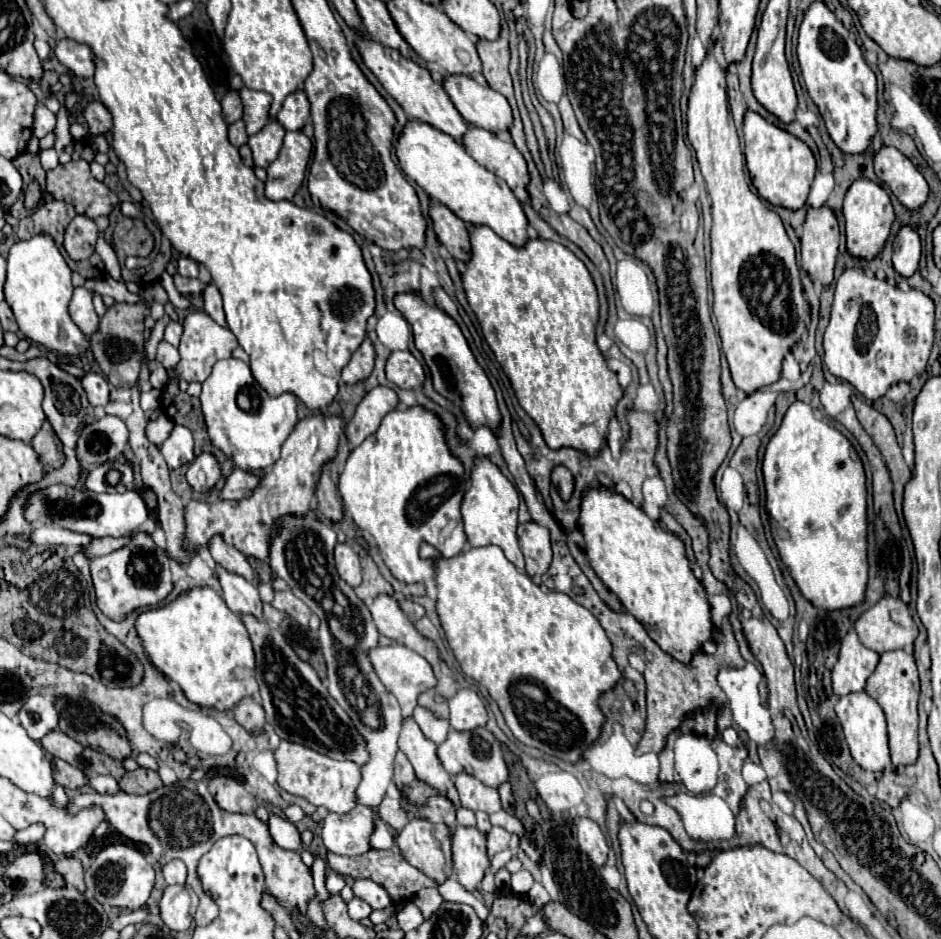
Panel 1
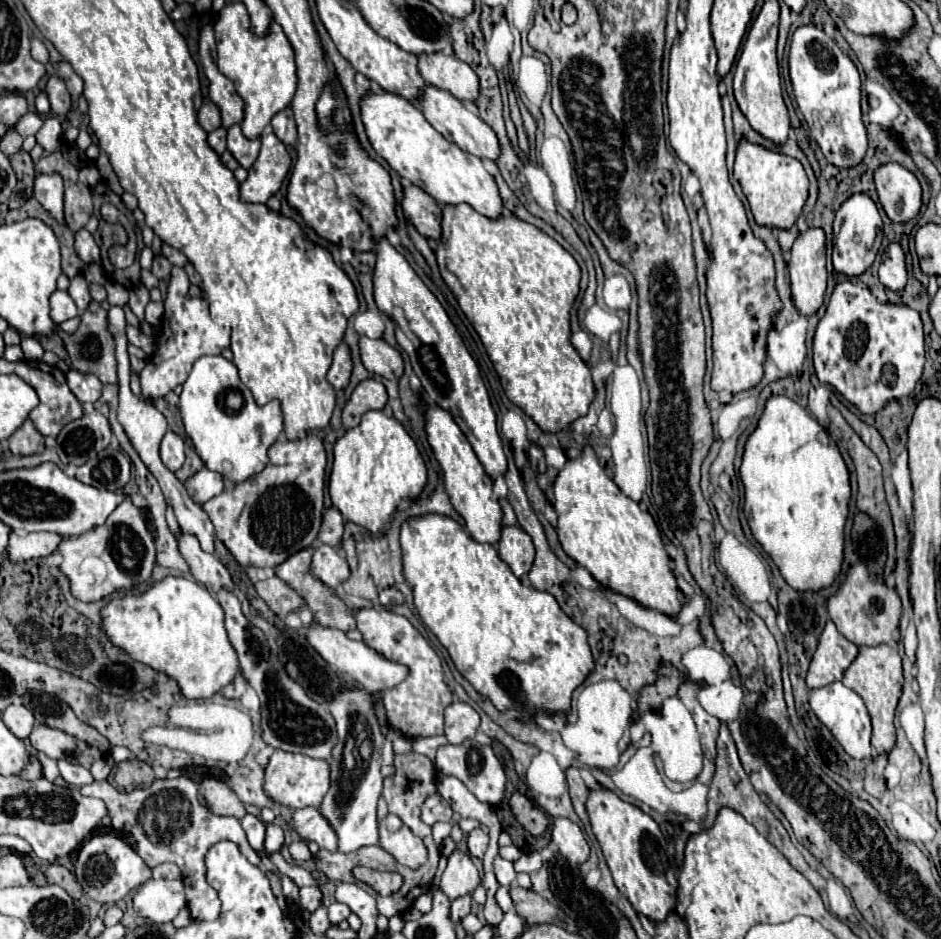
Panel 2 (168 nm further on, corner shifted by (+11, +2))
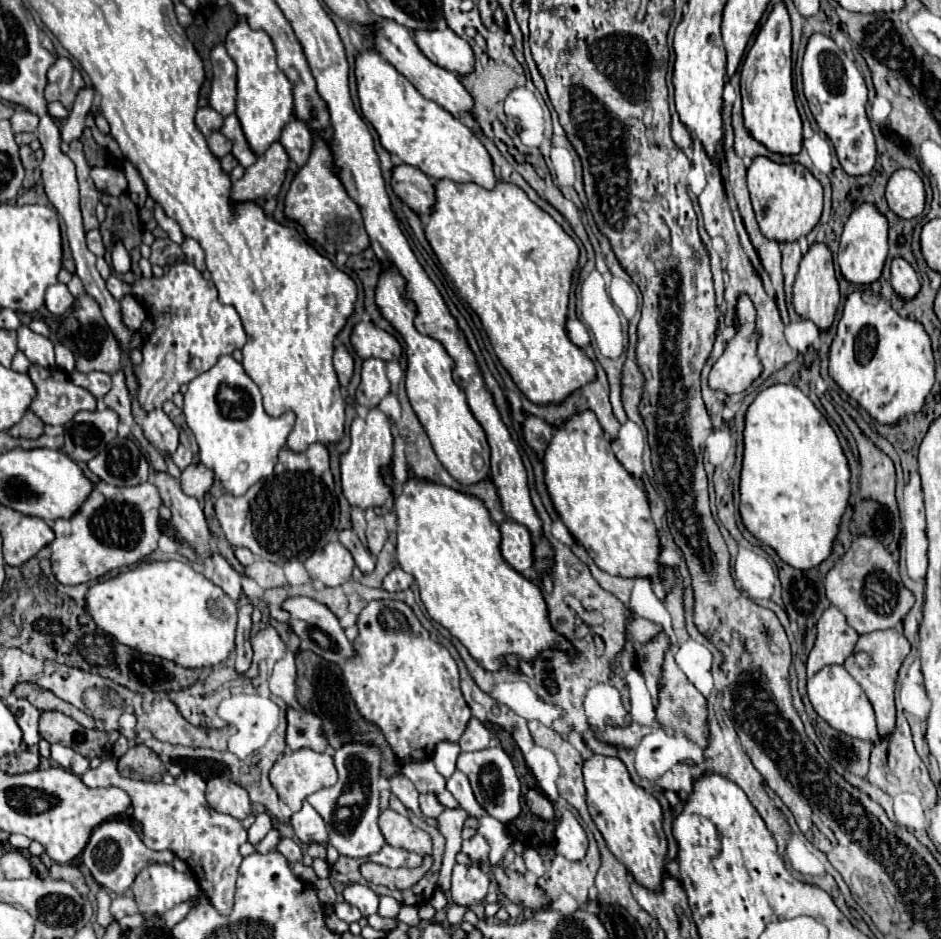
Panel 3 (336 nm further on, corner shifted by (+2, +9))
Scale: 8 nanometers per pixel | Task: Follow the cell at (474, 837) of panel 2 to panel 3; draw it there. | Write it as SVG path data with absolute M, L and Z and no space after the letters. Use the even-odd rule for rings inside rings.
M474 834L470 840L462 842L462 852L474 862L486 862L490 846L488 846L486 838L482 838L482 834Z

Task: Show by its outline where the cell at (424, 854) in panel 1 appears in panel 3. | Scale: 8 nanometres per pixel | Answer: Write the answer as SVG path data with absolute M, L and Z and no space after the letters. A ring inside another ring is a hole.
M390 808L384 810L380 814L380 830L390 846L398 846L408 852L416 852L422 858L430 856L430 860L432 860L430 836L424 830L416 828L406 816L402 816Z

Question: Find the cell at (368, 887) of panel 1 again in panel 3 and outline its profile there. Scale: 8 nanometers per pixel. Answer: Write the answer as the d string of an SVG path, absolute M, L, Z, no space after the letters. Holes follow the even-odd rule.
M350 884L350 886L344 888L342 896L344 896L346 902L350 902L352 906L356 906L366 916L378 912L378 900L380 900L380 896L370 886Z

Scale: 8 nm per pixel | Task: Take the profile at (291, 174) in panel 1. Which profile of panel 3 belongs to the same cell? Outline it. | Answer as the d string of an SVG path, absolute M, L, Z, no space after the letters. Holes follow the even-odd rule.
M276 140L264 154L258 156L256 164L246 168L246 174L234 182L232 198L234 200L252 200L264 204L268 198L274 198L286 178L290 156L284 146Z

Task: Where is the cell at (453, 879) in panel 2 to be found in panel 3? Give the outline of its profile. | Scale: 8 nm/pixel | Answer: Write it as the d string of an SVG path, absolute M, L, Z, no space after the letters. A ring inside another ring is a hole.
M456 864L452 872L452 902L474 906L484 900L488 892L488 876L478 864Z

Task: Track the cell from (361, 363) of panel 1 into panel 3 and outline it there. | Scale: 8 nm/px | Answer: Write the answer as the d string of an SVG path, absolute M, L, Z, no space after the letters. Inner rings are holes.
M336 342L336 352L334 352L334 368L338 372L338 380L340 380L340 386L346 388L350 378L352 378L352 372L354 372L354 360L348 352L348 348L342 344L342 342Z

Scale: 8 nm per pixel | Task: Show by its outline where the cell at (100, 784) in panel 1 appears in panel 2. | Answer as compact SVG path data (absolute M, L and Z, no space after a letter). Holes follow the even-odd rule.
M59 759L59 761L57 761L57 767L59 767L61 777L63 777L69 785L73 785L73 787L81 787L81 785L87 785L89 781L93 781L89 769L81 767L81 765L73 765L73 763L69 763L69 761Z

